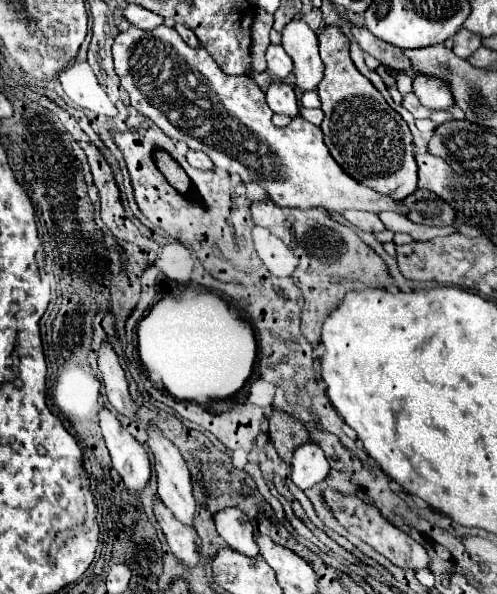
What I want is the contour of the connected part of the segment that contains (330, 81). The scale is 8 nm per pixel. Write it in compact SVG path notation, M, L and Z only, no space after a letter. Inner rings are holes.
M320 28L318 40L320 56L326 66L324 78L316 88L324 112L320 128L332 158L356 182L370 186L394 202L402 202L416 190L418 182L418 166L414 160L414 144L408 124L386 104L374 84L358 72L348 54L348 40L340 28Z

